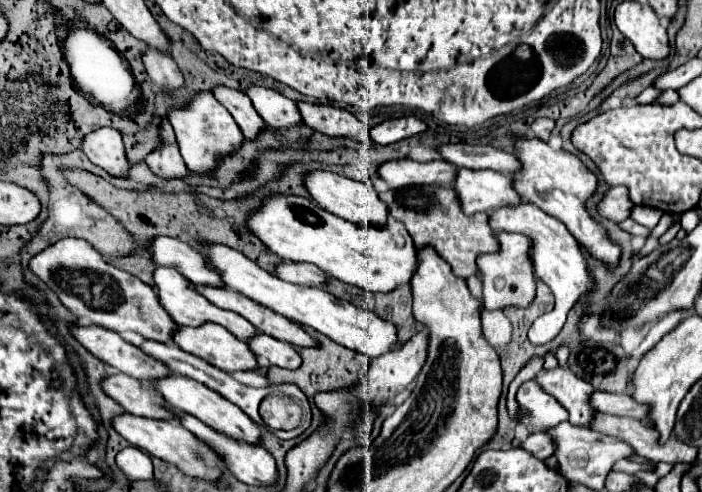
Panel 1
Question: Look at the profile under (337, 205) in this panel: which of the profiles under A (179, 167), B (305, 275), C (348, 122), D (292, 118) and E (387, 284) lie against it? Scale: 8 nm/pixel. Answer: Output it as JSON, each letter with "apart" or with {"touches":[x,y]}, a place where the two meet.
{"A":"apart","B":"apart","C":"apart","D":"apart","E":{"touches":[343,217]}}

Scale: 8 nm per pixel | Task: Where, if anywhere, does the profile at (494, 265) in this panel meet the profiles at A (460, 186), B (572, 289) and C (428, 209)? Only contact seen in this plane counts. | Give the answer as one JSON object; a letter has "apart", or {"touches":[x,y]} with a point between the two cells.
{"A":"apart","B":{"touches":[529,249]},"C":{"touches":[486,252]}}

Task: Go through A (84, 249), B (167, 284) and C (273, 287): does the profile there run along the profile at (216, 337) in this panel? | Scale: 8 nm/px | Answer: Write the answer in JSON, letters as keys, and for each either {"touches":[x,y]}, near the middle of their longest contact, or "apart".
{"A":{"touches":[171,332]},"B":{"touches":[215,324]},"C":"apart"}

